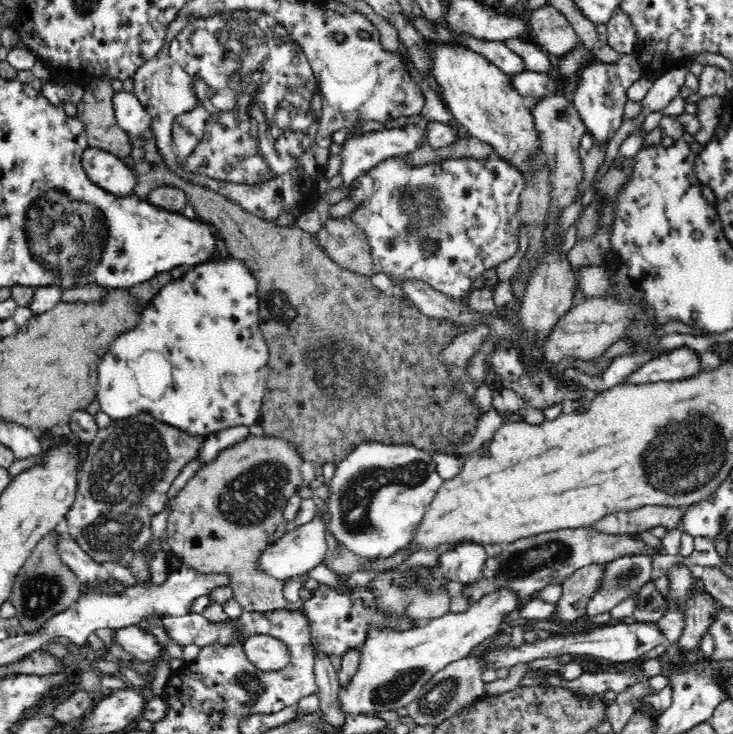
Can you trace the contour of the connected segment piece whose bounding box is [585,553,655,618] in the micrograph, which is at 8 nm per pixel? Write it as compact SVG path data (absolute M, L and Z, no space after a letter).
M632 553L604 563L599 583L595 586L594 596L587 602L585 618L596 616L597 614L608 614L620 602L626 601L628 598L635 598L646 584L655 579L652 576L654 562L655 558L648 555L648 553Z

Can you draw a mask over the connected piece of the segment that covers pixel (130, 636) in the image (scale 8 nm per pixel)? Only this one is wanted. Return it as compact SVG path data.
M139 626L114 630L112 640L139 661L157 661L164 656L165 646L162 646L164 639L159 633L148 633Z

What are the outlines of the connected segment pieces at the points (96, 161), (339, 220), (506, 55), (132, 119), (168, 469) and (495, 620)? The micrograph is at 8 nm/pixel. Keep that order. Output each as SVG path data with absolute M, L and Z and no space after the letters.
M86 148L85 154L82 154L82 166L86 171L90 180L103 188L108 194L118 197L128 197L134 195L134 188L136 188L136 174L130 169L130 162L121 159L115 154L106 152L102 149Z
M349 215L329 217L315 240L342 268L364 276L375 273L370 237Z
M460 36L460 41L466 43L466 48L480 53L483 57L492 61L500 70L506 74L516 76L526 72L526 60L512 52L508 46L501 42L485 42L485 40L476 40Z
M114 91L112 95L113 107L117 124L124 129L130 137L144 132L151 128L151 117L148 111L140 104L134 91Z
M138 414L126 419L113 419L110 425L98 430L98 436L89 446L86 460L79 469L76 500L65 516L69 528L67 532L79 548L97 563L109 567L116 563L128 564L134 552L140 552L154 539L150 529L151 520L164 510L172 482L179 475L178 472L194 460L202 448L202 440L160 422L149 414Z
M499 588L472 602L462 613L448 612L438 618L406 630L370 630L364 648L360 650L360 668L348 688L340 688L342 707L349 714L368 714L395 710L414 702L425 682L451 662L469 656L474 646L482 644L500 628L504 618L522 608L527 600L510 588Z

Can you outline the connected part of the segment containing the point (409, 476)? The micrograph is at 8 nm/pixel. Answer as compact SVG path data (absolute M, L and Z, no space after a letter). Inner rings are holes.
M358 444L334 467L333 475L327 482L329 497L325 506L330 512L328 532L336 539L344 541L346 547L356 553L366 557L388 558L412 538L426 507L432 502L442 483L442 475L438 473L433 454L417 444Z

